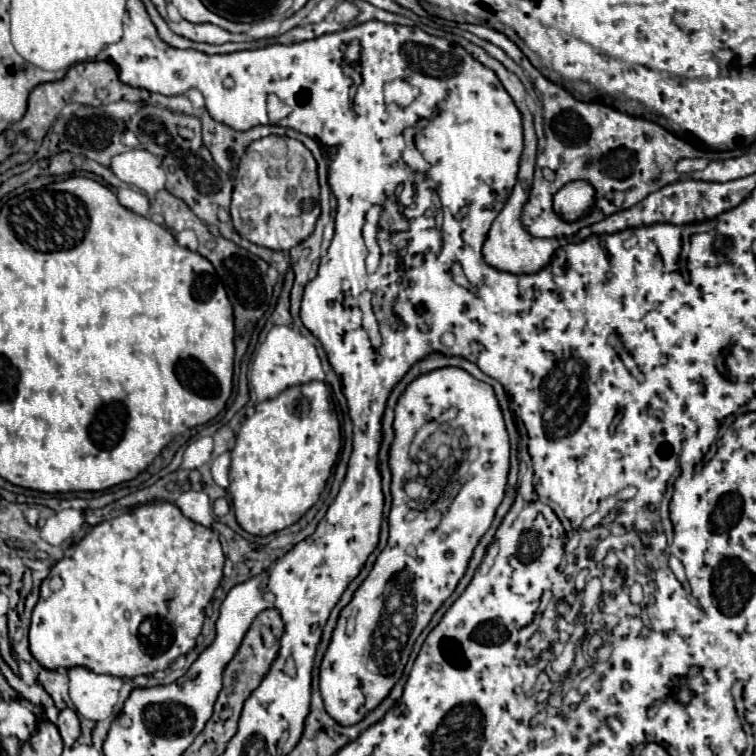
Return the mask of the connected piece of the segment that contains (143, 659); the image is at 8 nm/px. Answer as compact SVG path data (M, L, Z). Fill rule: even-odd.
M163 502L163 504L151 504L151 506L139 506L133 512L127 512L123 516L111 518L111 522L101 522L97 524L81 542L77 542L71 550L69 556L61 558L53 568L51 574L41 584L41 594L39 594L39 602L35 604L33 610L33 620L31 620L31 628L29 628L29 648L33 658L43 666L43 668L87 668L93 670L97 674L109 674L109 676L117 676L117 678L135 678L135 676L151 676L155 672L163 672L167 670L181 654L187 654L189 650L193 650L197 636L201 634L201 626L205 620L205 608L213 598L215 588L219 586L221 578L223 578L223 550L221 550L221 542L219 536L211 530L205 528L201 524L191 522L189 518L185 518L181 514L181 510L175 504Z

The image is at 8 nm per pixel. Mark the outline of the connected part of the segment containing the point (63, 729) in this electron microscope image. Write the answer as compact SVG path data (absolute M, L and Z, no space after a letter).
M65 708L59 712L59 720L57 720L57 728L59 728L59 734L63 738L63 744L67 748L71 748L75 744L75 740L79 738L81 730L79 730L79 716L75 710L71 708Z

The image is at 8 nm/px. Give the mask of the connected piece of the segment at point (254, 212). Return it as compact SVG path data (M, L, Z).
M265 136L241 156L231 198L231 220L241 238L277 252L289 252L313 234L319 206L317 162L305 144L287 136Z

